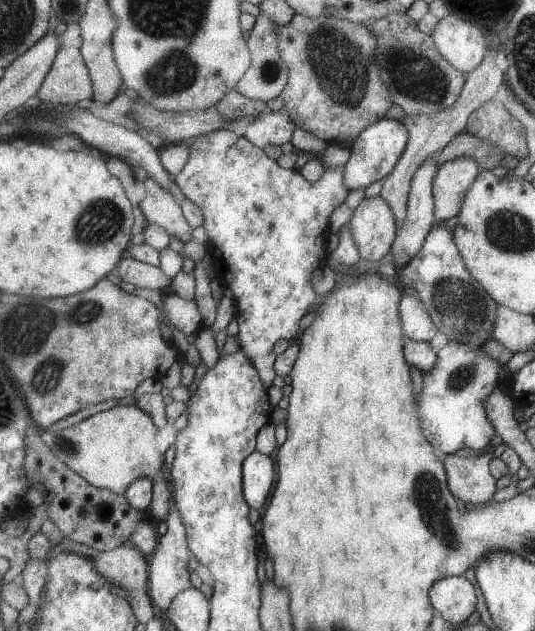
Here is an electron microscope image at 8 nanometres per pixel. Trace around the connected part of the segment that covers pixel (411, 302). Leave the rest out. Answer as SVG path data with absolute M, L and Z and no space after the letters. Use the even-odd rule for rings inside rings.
M417 294L405 295L400 303L400 316L406 340L428 342L437 333L438 329Z

